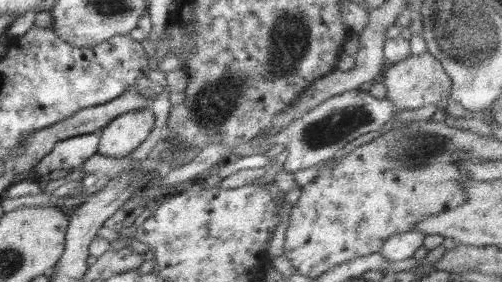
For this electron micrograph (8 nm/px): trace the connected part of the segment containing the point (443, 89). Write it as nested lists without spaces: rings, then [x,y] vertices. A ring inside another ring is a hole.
[[[426,52],[421,55],[411,55],[400,62],[389,65],[389,69],[378,78],[387,88],[386,99],[393,102],[399,110],[414,110],[428,104],[437,104],[451,94],[452,79],[447,75],[442,63],[432,54]]]

